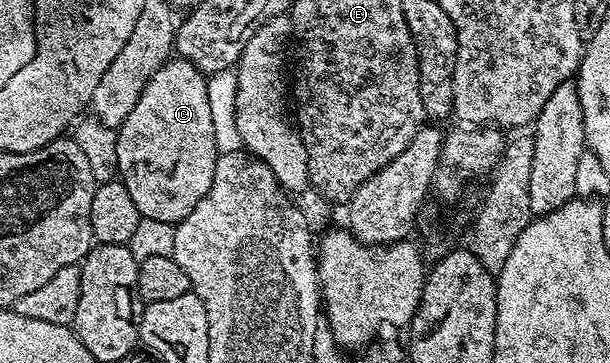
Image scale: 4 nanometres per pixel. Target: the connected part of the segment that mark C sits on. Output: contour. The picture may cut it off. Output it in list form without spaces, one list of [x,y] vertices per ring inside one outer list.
[[[171,58],[149,79],[137,104],[117,129],[118,179],[129,190],[140,217],[176,225],[189,215],[201,198],[205,198],[205,194],[209,194],[209,186],[213,186],[213,170],[220,155],[213,138],[207,76],[193,66],[193,62]]]

